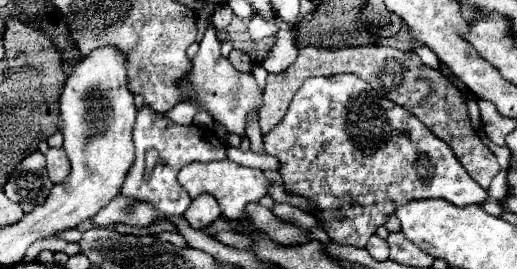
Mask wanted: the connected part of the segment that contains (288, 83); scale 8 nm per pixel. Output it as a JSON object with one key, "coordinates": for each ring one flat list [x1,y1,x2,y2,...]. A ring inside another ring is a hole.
{"coordinates":[[302,46,298,50,296,62,292,62,286,72,268,74,268,86,262,94,260,106,260,128,270,132,270,128,280,122,290,106,292,96,310,76,334,76,334,74,356,74,366,80,380,96,394,100,398,106,412,112,420,122,424,122,440,140,444,140,464,166,464,170,474,178,484,190,488,190,492,178,500,172,496,156,480,142,470,126,470,116,466,110,466,100,462,92,438,70,432,70,420,62,414,52,402,52,390,46,356,46,356,48,318,48]]}

